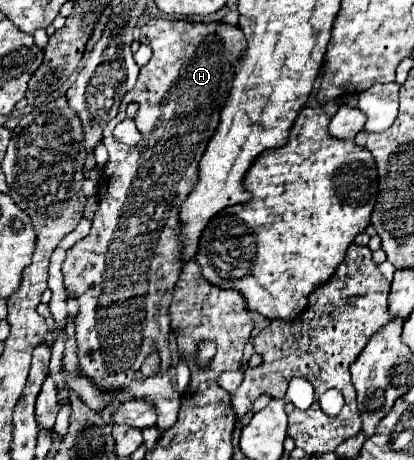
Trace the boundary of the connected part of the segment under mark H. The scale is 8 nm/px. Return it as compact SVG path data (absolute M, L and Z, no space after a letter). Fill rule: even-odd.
M149 19L143 27L141 27L141 37L139 37L141 43L149 45L153 49L153 57L149 59L147 65L141 67L139 71L139 77L137 77L137 83L135 87L121 99L121 105L119 105L119 113L115 115L113 121L109 121L105 127L103 127L103 145L107 147L109 151L109 161L103 169L103 175L99 179L99 207L95 211L95 217L91 221L91 233L87 237L83 237L81 241L77 241L69 251L67 251L67 257L63 261L63 277L65 277L65 289L67 289L67 295L73 297L77 303L79 303L79 317L75 319L75 331L77 331L77 347L79 347L79 369L81 373L95 385L99 387L101 391L105 393L129 393L133 399L143 399L147 403L153 403L155 405L155 411L157 411L157 429L159 431L167 431L175 425L177 421L177 413L179 413L179 401L181 401L181 393L177 393L171 385L171 375L169 375L169 367L171 367L171 353L169 353L169 333L171 333L171 323L169 323L169 303L171 303L171 293L173 293L173 287L175 287L175 281L181 273L181 267L183 267L183 257L181 257L181 251L183 251L183 237L181 237L181 225L179 225L179 209L183 205L183 201L189 197L189 193L193 191L193 187L197 185L199 181L199 161L201 161L201 155L205 153L207 149L207 143L211 139L211 135L215 133L217 125L219 125L219 113L221 113L221 103L227 101L229 97L229 89L231 89L231 83L233 83L233 67L235 67L235 61L245 53L247 49L247 41L245 41L245 35L243 31L237 27L237 25L227 25L227 23L189 23L189 21L173 21L173 19ZM129 103L137 103L139 105L139 111L135 115L135 125L141 133L141 141L133 147L127 147L123 143L119 143L115 137L113 137L113 129L115 125L125 117L125 107ZM151 349L157 349L159 355L161 355L161 369L157 375L153 377L143 377L141 371L139 371L139 365L143 363L145 355L151 351Z

